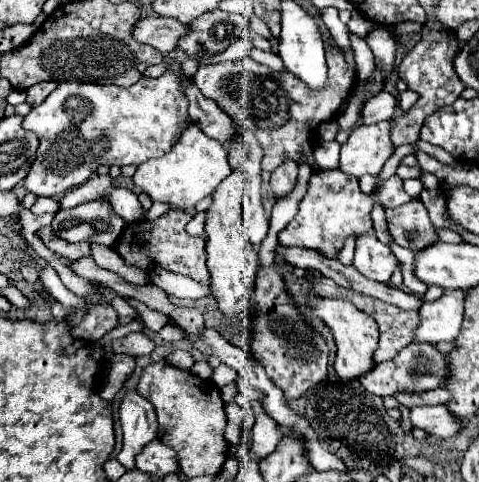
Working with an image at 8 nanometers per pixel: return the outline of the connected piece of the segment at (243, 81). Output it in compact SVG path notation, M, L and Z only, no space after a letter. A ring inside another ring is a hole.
M332 45L326 51L326 63L328 81L320 91L310 89L288 69L272 71L270 67L260 65L250 57L222 63L200 63L194 75L194 85L202 91L202 95L206 95L206 99L216 101L222 111L232 115L238 125L242 125L242 129L250 131L260 141L264 147L262 171L272 173L280 163L288 159L296 163L308 163L314 171L318 171L312 153L318 125L336 117L340 105L348 99L354 85L354 69L346 63L342 49Z

